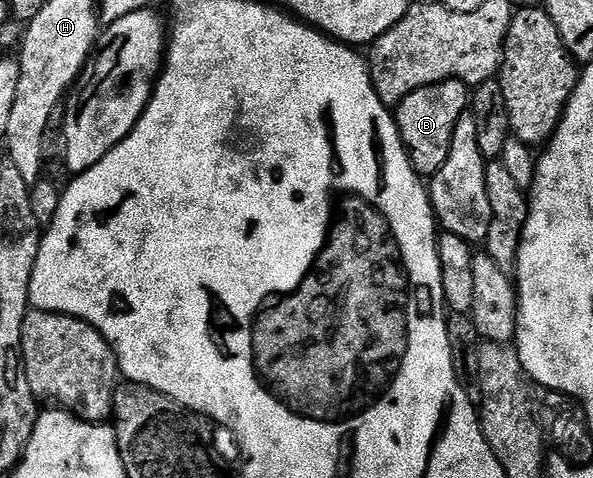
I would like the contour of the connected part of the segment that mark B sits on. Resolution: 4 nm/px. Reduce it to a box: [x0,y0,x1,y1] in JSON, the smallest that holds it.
[393,80,469,178]

